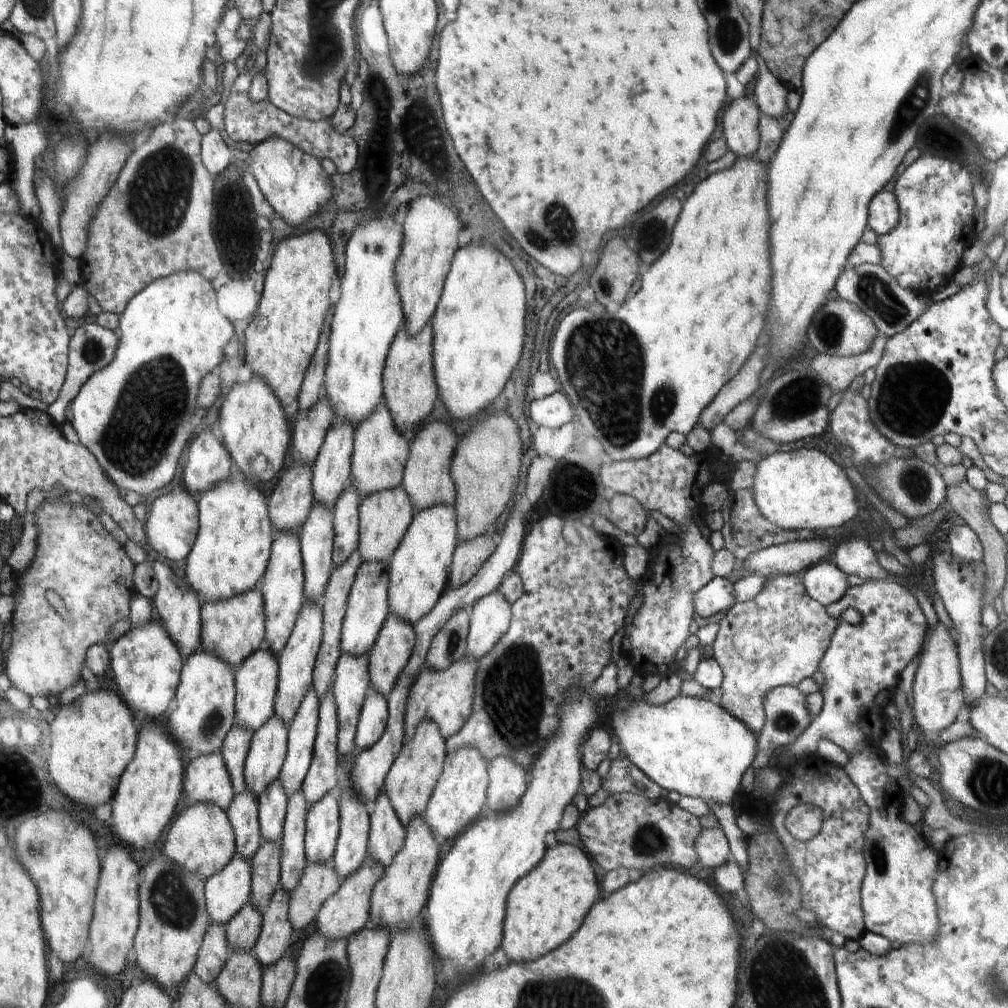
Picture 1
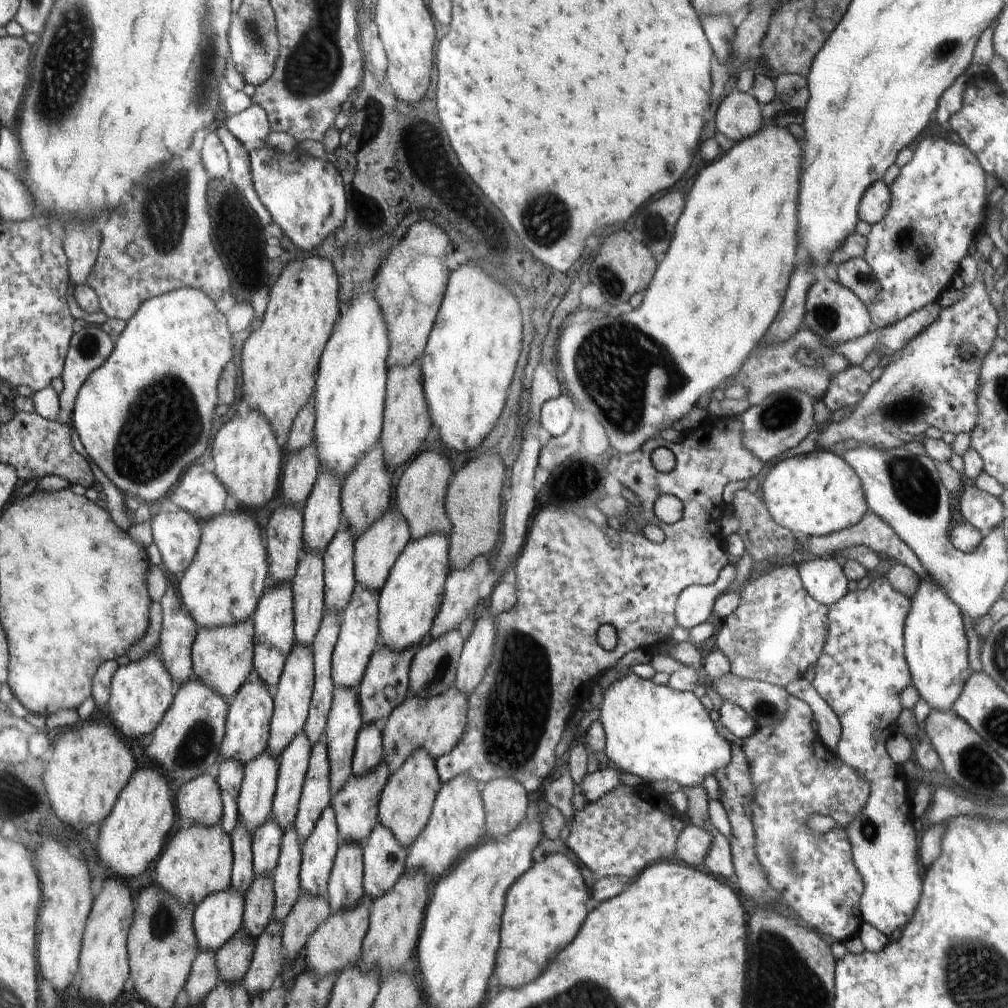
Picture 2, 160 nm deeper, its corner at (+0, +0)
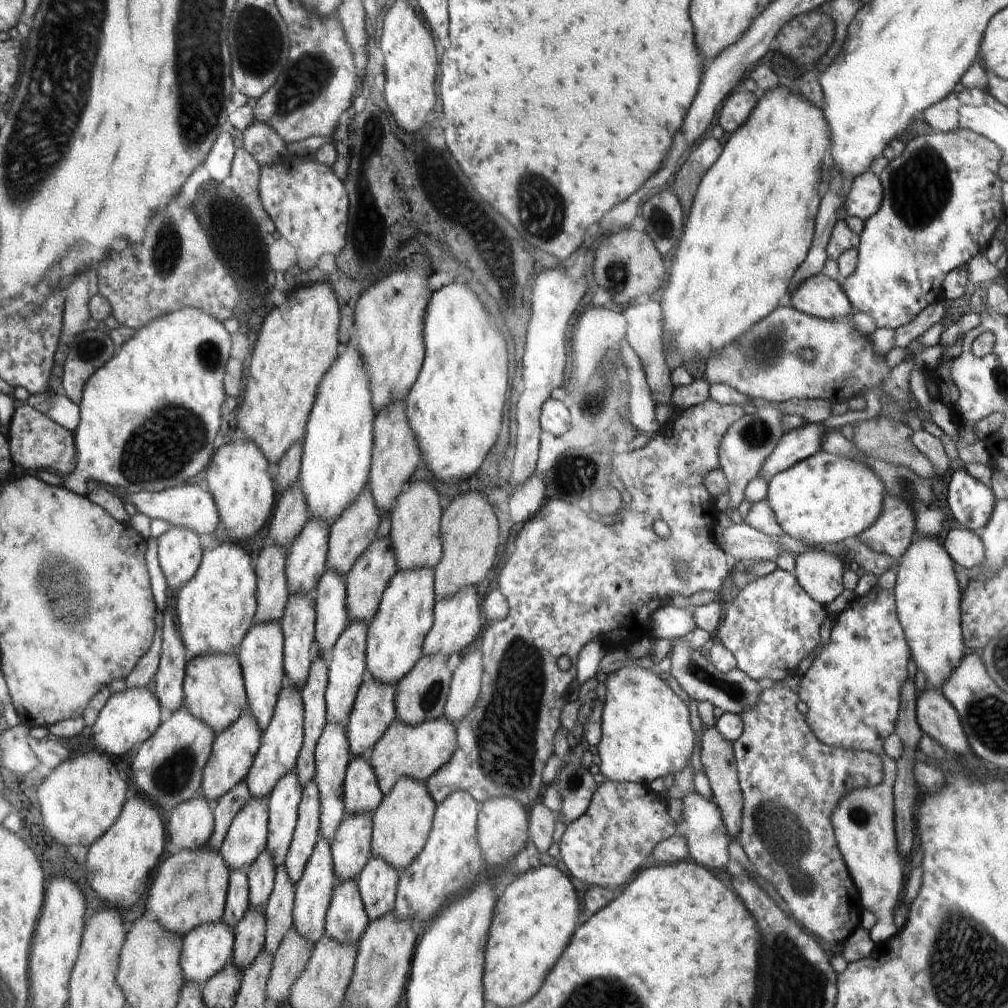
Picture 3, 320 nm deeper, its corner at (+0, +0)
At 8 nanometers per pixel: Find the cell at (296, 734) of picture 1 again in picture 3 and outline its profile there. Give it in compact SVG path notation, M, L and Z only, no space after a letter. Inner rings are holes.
M294 768L292 773L288 773L277 783L276 788L267 798L267 811L270 820L268 821L266 850L276 868L285 864L285 856L297 821L301 790L302 787Z

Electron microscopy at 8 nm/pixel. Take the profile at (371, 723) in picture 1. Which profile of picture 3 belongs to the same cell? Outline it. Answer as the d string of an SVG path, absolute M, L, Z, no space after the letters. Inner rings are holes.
M352 757L343 786L346 816L373 816L382 799L383 794L367 757Z

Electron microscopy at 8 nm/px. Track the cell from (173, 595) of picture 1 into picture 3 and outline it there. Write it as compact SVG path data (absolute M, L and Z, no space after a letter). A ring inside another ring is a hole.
M167 603L163 612L159 667L154 676L155 695L159 699L159 705L165 708L167 715L178 711L186 701L186 695L183 693L183 682L186 680L187 667L190 661L178 630L172 621Z

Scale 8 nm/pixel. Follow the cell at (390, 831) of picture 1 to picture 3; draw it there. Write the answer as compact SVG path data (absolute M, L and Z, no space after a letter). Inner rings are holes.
M372 856L358 875L355 883L370 923L379 921L395 907L399 876L396 869Z

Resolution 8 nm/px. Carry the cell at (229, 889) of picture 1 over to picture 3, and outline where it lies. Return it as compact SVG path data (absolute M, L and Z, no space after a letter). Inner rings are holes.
M218 923L201 925L183 938L183 952L179 962L184 976L197 985L206 985L220 973L234 956L234 928Z

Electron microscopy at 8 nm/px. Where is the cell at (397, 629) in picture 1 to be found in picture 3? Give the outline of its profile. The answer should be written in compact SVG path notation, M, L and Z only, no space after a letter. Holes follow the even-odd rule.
M366 673L366 679L355 698L354 712L351 713L350 722L345 728L350 743L349 758L367 757L395 720L395 686L379 683L370 673Z

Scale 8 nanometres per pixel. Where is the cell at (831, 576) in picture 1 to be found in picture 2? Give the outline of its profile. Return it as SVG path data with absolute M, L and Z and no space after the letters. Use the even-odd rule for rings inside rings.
M816 555L816 558L794 566L798 569L802 586L816 602L829 607L846 596L849 578L842 562L834 556Z

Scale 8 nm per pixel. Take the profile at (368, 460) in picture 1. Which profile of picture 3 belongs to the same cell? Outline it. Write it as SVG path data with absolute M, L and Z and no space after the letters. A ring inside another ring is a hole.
M370 483L365 487L359 500L351 505L336 521L329 526L330 544L328 545L327 569L344 577L356 565L359 558L378 538L380 512L375 505L375 498L370 490Z

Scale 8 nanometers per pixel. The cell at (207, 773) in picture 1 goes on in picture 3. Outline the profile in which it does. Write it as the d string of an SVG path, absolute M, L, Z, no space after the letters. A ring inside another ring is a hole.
M200 795L171 810L167 821L173 848L191 851L207 848L215 826L211 807L210 802Z

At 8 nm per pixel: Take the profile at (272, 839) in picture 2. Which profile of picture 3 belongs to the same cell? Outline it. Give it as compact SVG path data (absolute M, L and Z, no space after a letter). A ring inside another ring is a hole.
M266 849L249 866L246 872L249 886L249 908L264 907L268 902L275 883L275 868Z

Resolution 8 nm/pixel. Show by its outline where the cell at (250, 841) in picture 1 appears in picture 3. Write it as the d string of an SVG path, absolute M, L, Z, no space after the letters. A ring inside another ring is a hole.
M230 872L230 890L227 894L226 912L223 913L222 922L234 928L243 919L249 908L249 886L246 872Z

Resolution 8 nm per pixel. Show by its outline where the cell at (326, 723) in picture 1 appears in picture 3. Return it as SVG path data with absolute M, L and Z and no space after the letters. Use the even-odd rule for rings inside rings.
M312 780L301 790L297 821L285 856L286 872L294 886L300 880L319 839L319 808L319 794Z

